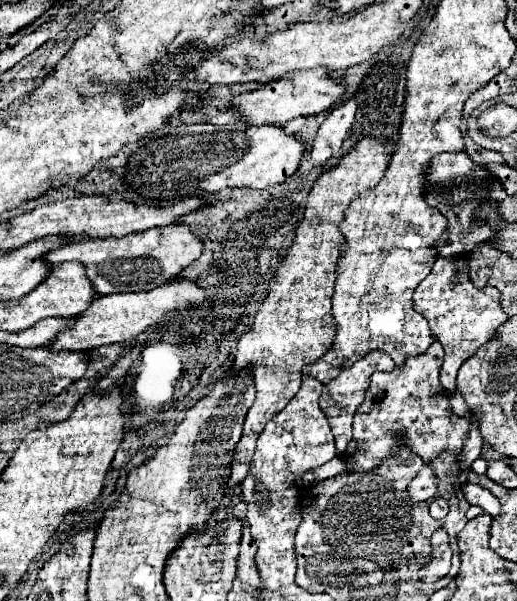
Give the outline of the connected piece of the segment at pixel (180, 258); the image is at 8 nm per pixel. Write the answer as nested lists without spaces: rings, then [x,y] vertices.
[[[171,223],[167,227],[153,227],[127,237],[107,239],[79,239],[59,249],[51,249],[43,255],[51,265],[63,261],[79,261],[85,265],[87,277],[99,295],[121,293],[121,291],[149,291],[171,281],[181,269],[201,255],[203,243],[189,231],[187,225]]]

